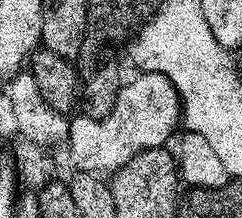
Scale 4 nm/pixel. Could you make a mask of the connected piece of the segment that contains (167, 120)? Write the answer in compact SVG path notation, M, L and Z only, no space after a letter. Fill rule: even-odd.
M144 72L138 77L138 80L133 80L130 84L129 81L122 83L111 114L103 119L96 120L84 114L74 115L70 119L67 149L69 148L69 164L73 170L112 174L131 162L140 152L170 143L169 135L178 131L179 121L183 116L181 98L166 76L157 72Z

